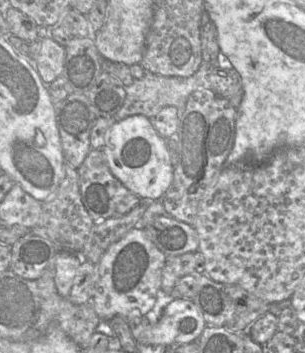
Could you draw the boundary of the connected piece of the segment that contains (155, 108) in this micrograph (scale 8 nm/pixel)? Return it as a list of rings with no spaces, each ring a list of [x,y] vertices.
[[[220,51],[217,62],[207,62],[203,60],[198,70],[189,77],[163,76],[146,72],[142,79],[134,79],[131,85],[125,86],[125,101],[114,118],[116,121],[132,115],[144,115],[148,118],[154,118],[163,107],[175,106],[179,110],[180,119],[180,113],[183,113],[190,94],[199,89],[209,89],[208,72],[214,65],[220,65],[226,69],[234,68],[231,61]]]

